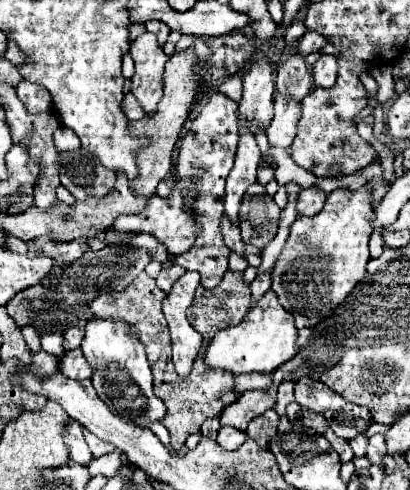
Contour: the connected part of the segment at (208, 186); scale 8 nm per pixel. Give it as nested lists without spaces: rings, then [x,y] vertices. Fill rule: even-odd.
[[[214,93],[206,103],[200,115],[192,121],[192,129],[182,139],[180,151],[178,151],[178,165],[176,165],[176,181],[182,183],[188,193],[184,195],[186,205],[194,211],[198,235],[194,245],[182,253],[180,257],[174,257],[174,263],[182,265],[188,271],[198,271],[202,275],[202,287],[214,289],[220,285],[226,269],[228,269],[228,255],[230,249],[224,243],[224,235],[220,229],[220,219],[224,213],[222,199],[224,199],[224,185],[226,177],[234,165],[236,157],[236,145],[238,145],[238,125],[236,125],[238,104],[224,97],[222,93]]]

